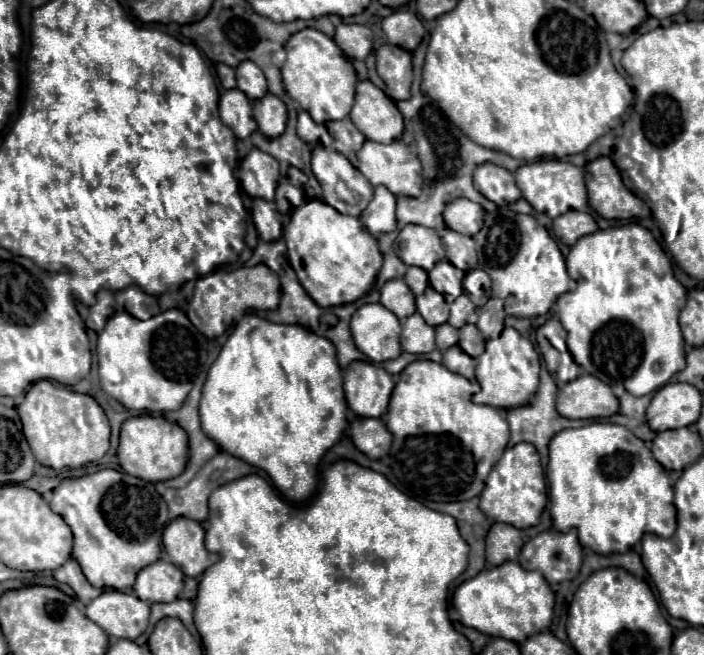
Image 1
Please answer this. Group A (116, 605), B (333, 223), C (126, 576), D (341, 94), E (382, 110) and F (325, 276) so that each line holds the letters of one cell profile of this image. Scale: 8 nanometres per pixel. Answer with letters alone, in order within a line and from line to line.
A
B F
C
D
E

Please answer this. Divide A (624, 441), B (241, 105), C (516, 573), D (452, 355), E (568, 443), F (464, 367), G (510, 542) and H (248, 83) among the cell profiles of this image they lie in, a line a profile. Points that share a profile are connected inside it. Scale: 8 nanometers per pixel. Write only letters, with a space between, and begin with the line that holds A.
A E
B
C
D F
G
H

